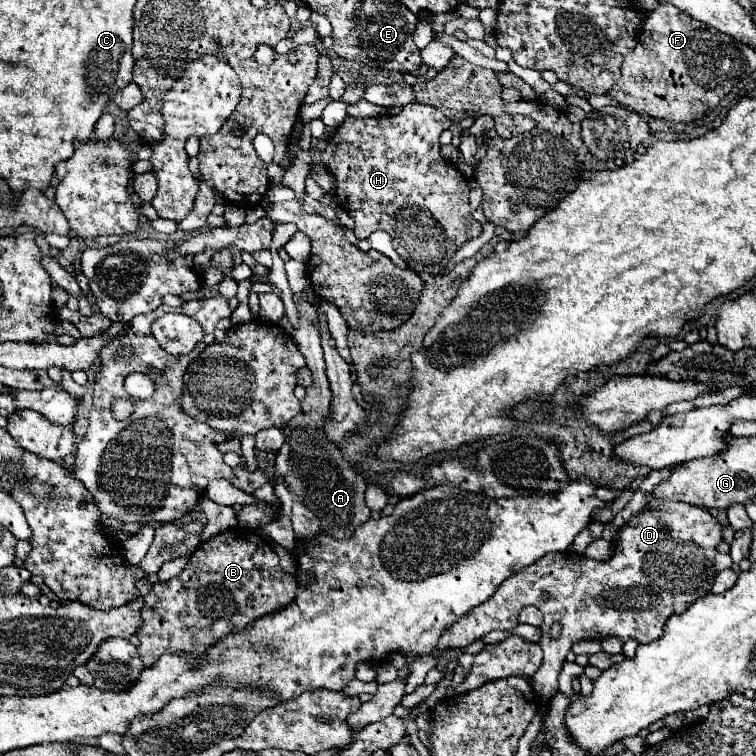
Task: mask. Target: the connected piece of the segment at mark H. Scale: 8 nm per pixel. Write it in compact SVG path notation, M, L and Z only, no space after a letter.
M406 104L398 116L348 116L320 154L336 180L338 206L354 218L354 234L368 238L376 230L392 236L394 250L420 274L436 274L470 238L482 234L482 224L470 214L470 184L456 164L440 156L440 132L452 122L438 110Z

